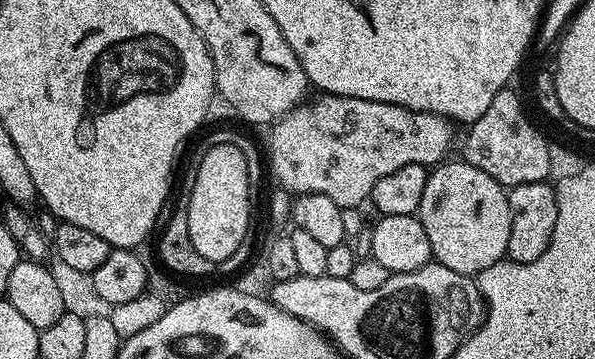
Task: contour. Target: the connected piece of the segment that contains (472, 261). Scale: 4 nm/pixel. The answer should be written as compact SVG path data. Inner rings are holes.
M446 160L430 173L427 188L423 188L419 217L433 249L433 258L451 268L451 272L476 276L483 272L483 268L491 268L491 264L502 261L507 255L507 240L511 236L511 208L506 187L487 176L487 172L479 172L479 168L470 162Z

